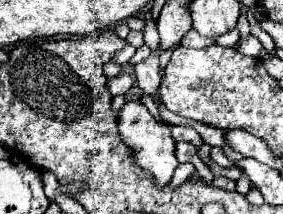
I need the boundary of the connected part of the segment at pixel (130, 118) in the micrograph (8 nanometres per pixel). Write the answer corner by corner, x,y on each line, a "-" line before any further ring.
126,102
126,106
122,108
120,112
120,120
118,120
118,130
120,130
120,138
124,140
124,144
128,144
128,148
132,150
132,158
134,162
148,170
152,176
154,176
154,184
158,188
164,188
168,186
168,182
172,180
172,174
174,174
174,168
178,166
178,160
174,156
174,150
176,150
176,142
174,138
170,136
170,130
168,126
164,126
162,122
158,122
142,102

